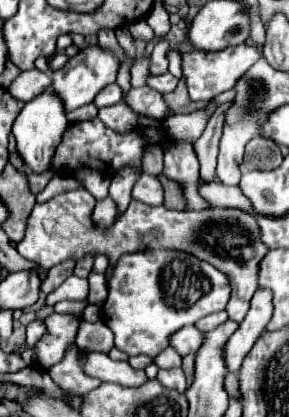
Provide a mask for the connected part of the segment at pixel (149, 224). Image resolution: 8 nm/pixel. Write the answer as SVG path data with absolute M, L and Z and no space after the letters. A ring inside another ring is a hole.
M84 188L60 194L44 204L36 204L28 218L26 236L22 242L18 242L18 254L24 256L26 260L40 264L46 270L50 266L68 260L70 256L74 260L80 260L90 252L108 254L110 256L108 270L112 270L120 254L150 250L150 248L184 250L200 260L210 262L230 278L232 296L226 306L226 312L230 320L236 322L244 320L250 308L252 294L258 288L258 264L268 252L268 248L260 242L260 228L254 216L234 208L176 212L164 206L148 206L144 202L132 200L128 210L120 218L116 218L116 222L110 228L96 228L90 218L92 210L94 210L94 196Z

